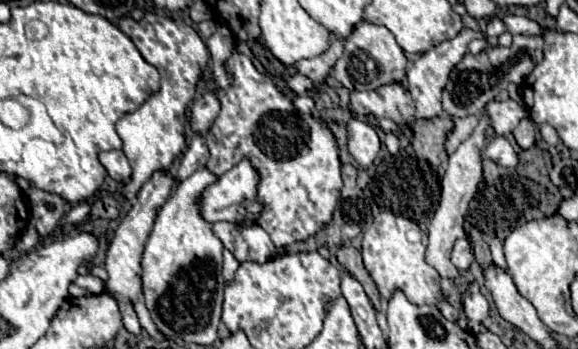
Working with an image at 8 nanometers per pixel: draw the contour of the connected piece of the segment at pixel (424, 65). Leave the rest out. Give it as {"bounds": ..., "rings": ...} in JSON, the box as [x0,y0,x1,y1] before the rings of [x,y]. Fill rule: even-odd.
{"bounds":[407,30,479,118],"rings":[[[461,30],[457,34],[457,38],[443,42],[439,46],[435,46],[433,50],[421,54],[421,58],[413,64],[413,68],[407,72],[409,78],[409,94],[415,102],[415,118],[435,118],[435,116],[447,116],[441,108],[441,92],[449,80],[449,72],[453,70],[453,66],[457,62],[461,62],[461,58],[467,52],[467,44],[477,38],[479,34],[473,30]]]}

